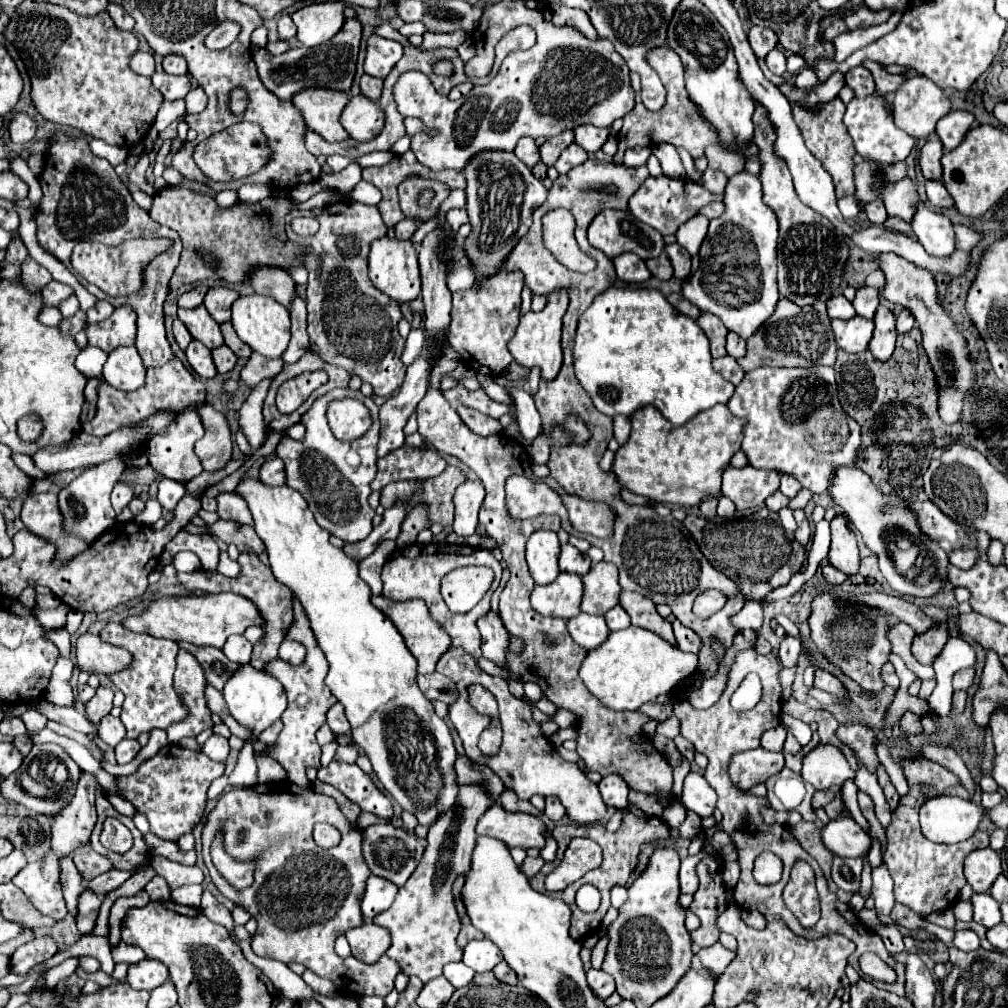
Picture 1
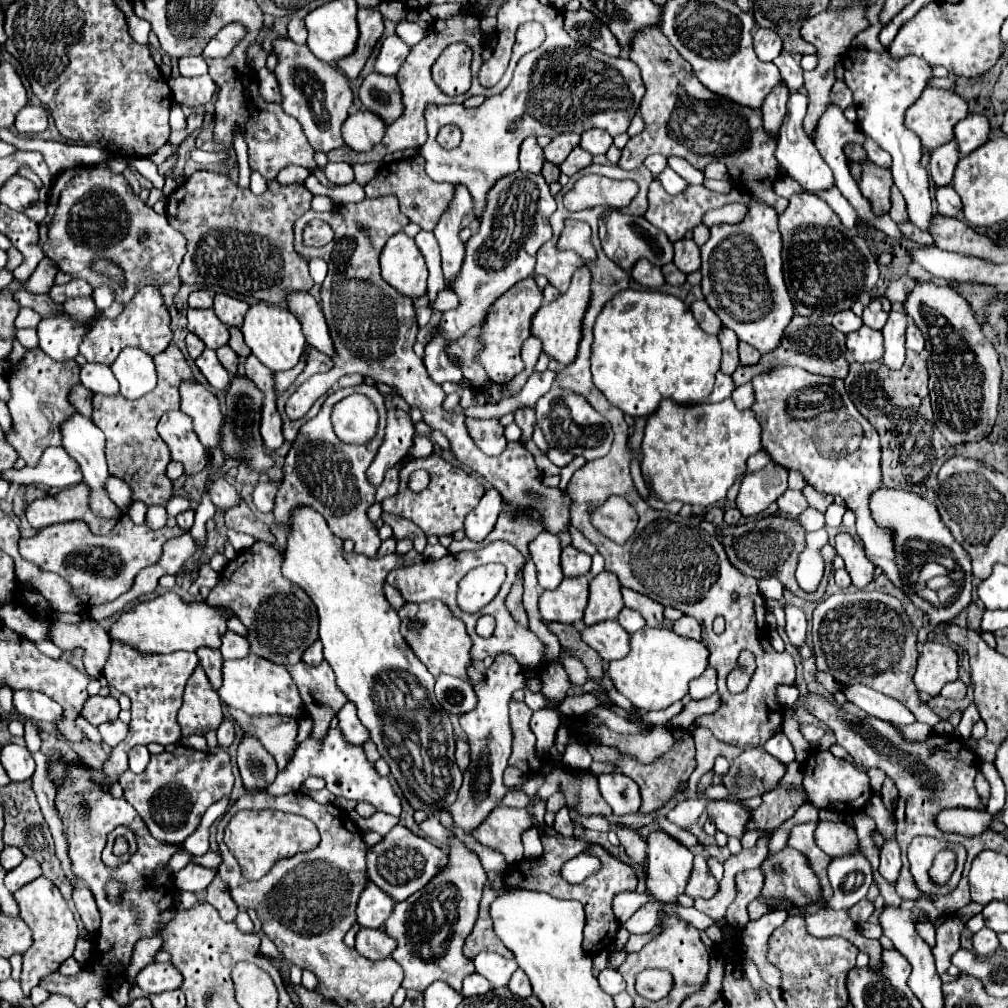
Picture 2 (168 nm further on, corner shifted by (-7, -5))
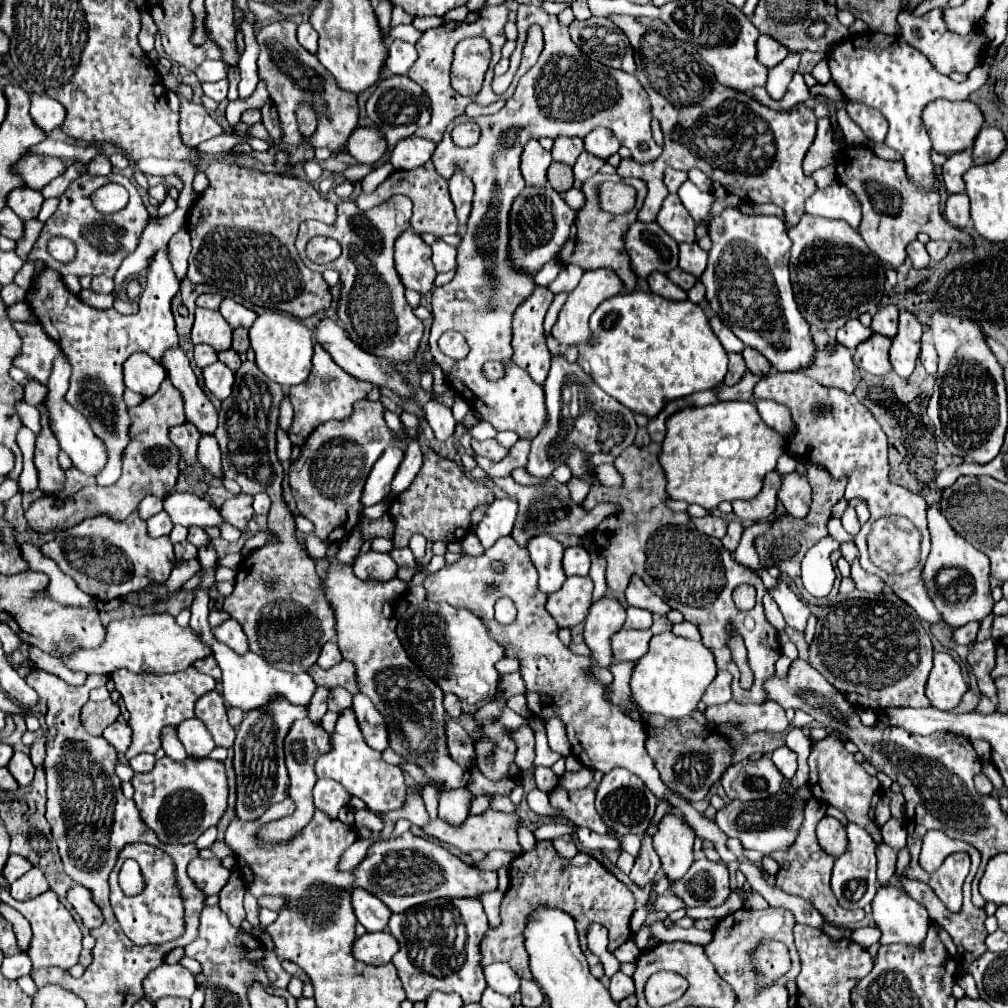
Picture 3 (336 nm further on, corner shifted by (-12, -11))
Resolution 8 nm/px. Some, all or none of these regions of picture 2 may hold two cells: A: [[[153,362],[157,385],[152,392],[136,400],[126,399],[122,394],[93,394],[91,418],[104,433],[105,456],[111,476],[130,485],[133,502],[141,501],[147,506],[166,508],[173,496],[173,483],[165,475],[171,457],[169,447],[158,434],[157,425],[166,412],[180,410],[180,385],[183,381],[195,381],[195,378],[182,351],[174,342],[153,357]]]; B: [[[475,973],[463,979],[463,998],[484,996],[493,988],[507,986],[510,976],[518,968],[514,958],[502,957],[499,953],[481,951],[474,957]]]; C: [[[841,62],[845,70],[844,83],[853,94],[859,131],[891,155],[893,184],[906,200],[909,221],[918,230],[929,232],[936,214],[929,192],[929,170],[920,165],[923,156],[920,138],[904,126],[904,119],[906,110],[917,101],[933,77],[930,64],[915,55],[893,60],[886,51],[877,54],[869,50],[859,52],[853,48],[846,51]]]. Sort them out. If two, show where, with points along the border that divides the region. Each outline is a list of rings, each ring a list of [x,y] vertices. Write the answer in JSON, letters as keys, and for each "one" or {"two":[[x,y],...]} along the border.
{"A":"one","B":{"two":[[475,972],[481,974],[492,988]]},"C":"one"}

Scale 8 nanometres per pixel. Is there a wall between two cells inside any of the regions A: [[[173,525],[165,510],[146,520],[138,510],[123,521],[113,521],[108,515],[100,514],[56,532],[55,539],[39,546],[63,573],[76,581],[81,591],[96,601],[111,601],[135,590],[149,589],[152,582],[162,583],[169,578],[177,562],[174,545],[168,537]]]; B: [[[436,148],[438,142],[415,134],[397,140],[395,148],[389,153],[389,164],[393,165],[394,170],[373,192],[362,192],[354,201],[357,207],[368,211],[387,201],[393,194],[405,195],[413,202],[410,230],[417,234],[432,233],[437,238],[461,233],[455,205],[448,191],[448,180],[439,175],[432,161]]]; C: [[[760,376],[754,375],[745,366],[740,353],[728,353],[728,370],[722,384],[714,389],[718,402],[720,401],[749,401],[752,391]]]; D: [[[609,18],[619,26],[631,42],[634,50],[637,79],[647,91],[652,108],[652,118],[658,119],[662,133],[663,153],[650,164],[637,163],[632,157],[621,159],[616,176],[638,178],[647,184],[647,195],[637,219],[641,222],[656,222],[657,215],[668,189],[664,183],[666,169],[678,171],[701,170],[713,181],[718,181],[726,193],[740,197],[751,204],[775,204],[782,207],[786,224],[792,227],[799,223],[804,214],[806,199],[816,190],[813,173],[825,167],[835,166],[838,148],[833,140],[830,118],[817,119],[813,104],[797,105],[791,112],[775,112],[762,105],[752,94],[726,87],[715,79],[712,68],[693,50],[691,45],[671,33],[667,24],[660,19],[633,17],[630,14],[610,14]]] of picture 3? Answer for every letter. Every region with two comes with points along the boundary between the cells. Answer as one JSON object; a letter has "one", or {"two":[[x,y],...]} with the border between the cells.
{"A":{"two":[[146,520],[147,532],[150,536],[167,536]]},"B":{"two":[[431,160],[429,159],[416,168],[394,170]]},"C":{"two":[[748,370],[734,384],[722,384]]},"D":{"two":[[818,119],[814,139],[801,163],[803,172],[811,177]]}}

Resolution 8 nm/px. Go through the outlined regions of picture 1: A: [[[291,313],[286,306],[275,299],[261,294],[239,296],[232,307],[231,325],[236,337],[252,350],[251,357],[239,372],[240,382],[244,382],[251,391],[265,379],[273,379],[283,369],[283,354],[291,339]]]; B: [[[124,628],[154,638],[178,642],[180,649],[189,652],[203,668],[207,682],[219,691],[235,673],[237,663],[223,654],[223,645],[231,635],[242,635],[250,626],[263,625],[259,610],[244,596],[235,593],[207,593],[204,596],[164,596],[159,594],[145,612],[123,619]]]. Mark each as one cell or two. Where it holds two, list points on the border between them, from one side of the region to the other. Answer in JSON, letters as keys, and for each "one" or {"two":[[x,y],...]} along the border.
{"A":{"two":[[252,352],[255,351],[265,357],[281,358]]},"B":{"two":[[178,642],[188,641],[197,646],[212,645],[221,649]]}}

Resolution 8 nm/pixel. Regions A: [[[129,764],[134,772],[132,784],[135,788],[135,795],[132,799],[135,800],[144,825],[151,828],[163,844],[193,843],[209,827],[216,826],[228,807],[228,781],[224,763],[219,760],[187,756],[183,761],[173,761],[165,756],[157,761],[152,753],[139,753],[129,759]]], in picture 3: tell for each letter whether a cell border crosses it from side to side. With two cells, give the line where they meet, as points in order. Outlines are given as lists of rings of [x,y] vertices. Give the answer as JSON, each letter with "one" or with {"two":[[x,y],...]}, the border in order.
{"A":{"two":[[156,760],[146,772],[134,772]]}}

